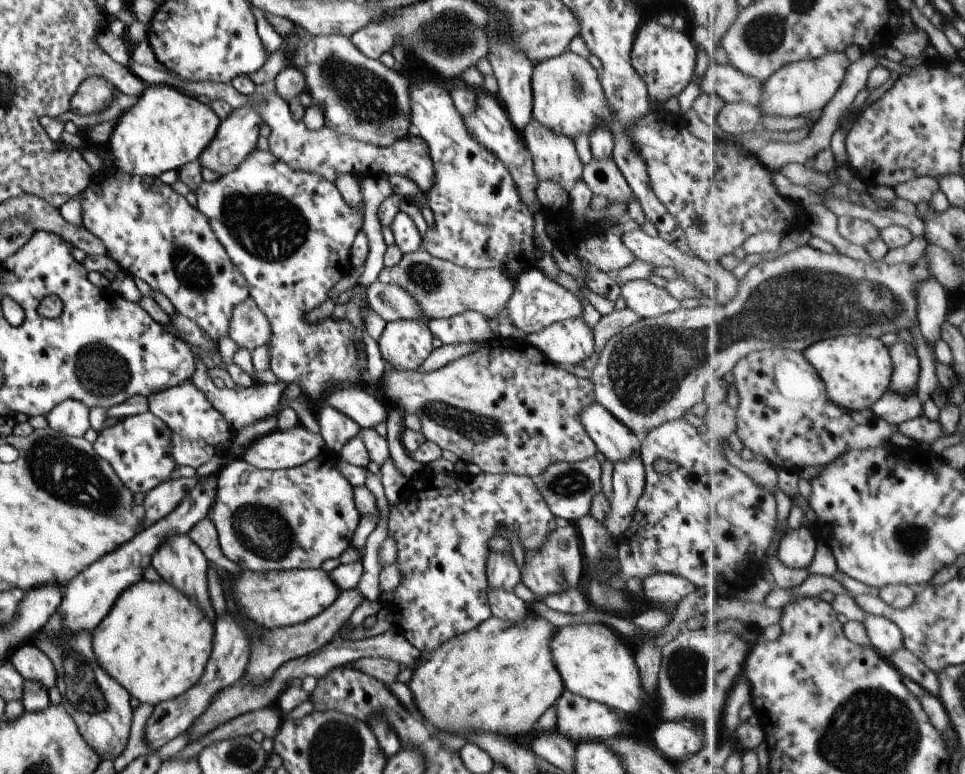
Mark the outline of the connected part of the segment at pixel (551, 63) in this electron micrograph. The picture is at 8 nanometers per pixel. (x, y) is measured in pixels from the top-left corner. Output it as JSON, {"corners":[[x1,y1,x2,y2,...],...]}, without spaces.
{"corners":[[570,50,536,64,531,76,532,119,570,140,574,140,580,134,590,136,600,126,611,132,612,108,608,104,599,78,597,70,590,64,587,56,582,58]]}

